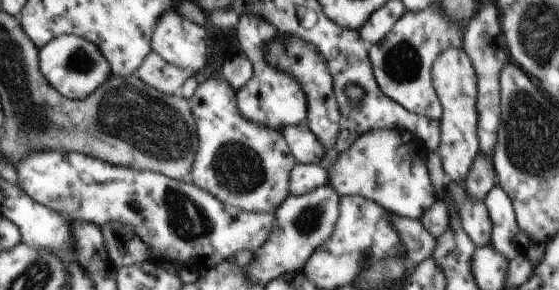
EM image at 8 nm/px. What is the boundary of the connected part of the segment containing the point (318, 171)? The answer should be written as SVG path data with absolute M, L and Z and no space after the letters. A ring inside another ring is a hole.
M297 163L290 173L288 190L290 195L300 196L327 183L328 171L321 163Z

